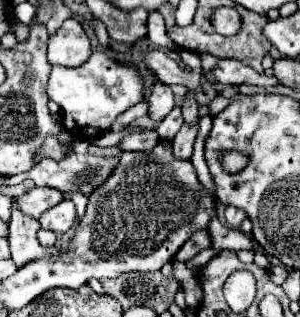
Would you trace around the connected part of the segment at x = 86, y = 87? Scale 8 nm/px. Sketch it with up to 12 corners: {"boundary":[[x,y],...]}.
{"boundary":[[93,53],[53,67],[47,95],[73,137],[143,101],[135,65]]}

